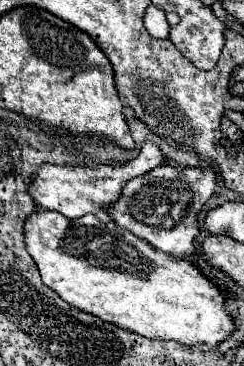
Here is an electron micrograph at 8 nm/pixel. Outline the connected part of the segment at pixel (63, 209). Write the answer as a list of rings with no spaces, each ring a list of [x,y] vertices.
[[[144,143],[142,149],[140,149],[140,155],[134,161],[130,161],[126,165],[120,165],[120,167],[112,167],[112,165],[60,167],[60,165],[44,163],[38,169],[38,173],[36,173],[36,177],[30,185],[30,195],[34,197],[38,207],[58,211],[68,219],[78,219],[86,213],[94,213],[100,221],[110,221],[110,215],[106,213],[106,207],[114,205],[120,199],[122,187],[126,185],[126,181],[148,173],[150,169],[158,167],[160,163],[162,163],[162,153],[152,143]]]

